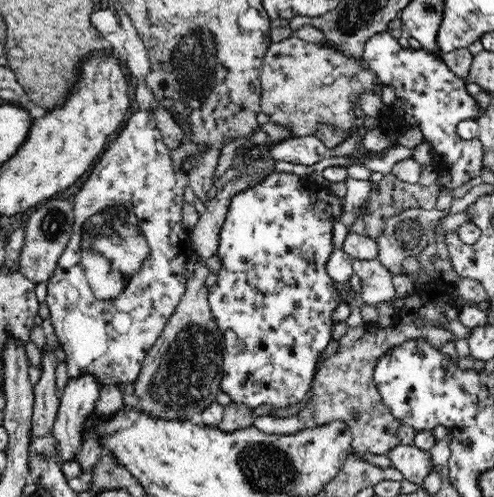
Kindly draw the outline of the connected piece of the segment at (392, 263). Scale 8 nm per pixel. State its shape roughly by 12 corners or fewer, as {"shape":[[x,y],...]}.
{"shape":[[414,207],[386,221],[375,238],[377,259],[391,276],[407,274],[440,211]]}

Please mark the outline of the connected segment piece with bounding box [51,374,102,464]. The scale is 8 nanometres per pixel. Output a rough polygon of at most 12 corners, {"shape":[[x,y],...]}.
{"shape":[[69,378],[51,432],[57,461],[75,460],[102,385]]}

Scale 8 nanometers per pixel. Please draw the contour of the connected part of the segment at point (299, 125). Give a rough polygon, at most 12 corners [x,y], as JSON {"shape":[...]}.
{"shape":[[295,36],[262,64],[261,111],[292,137],[349,132],[383,87],[363,59]]}

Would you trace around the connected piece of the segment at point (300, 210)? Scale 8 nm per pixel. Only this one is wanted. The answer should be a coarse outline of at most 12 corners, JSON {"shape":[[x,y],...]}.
{"shape":[[272,172],[234,195],[209,288],[220,388],[299,407],[342,303],[341,198]]}

